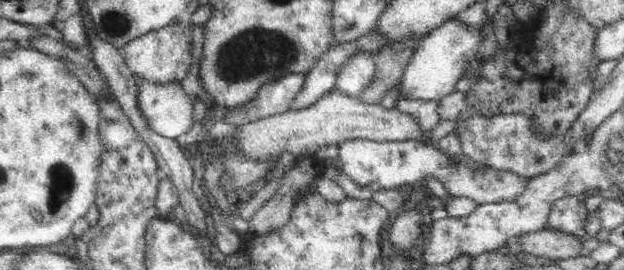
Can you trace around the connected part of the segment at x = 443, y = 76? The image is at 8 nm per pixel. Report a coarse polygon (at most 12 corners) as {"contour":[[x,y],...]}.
{"contour":[[450,18],[418,41],[398,98],[454,91],[479,56],[480,28]]}

